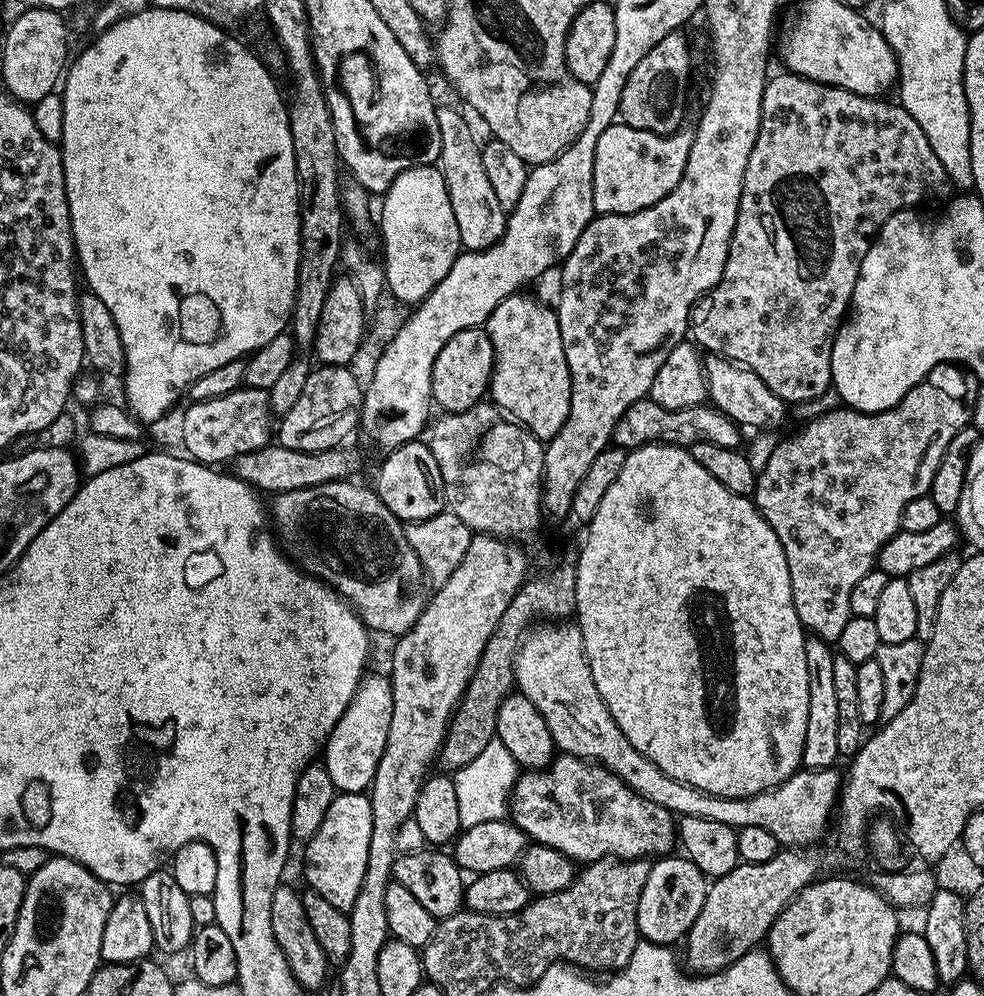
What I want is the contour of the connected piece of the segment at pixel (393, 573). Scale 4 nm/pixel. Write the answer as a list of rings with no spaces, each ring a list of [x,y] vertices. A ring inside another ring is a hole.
[[[351,479],[335,480],[334,482],[326,482],[322,486],[306,486],[306,490],[286,490],[285,492],[275,493],[271,497],[272,504],[270,500],[270,520],[274,525],[275,535],[278,537],[283,551],[287,553],[297,568],[329,584],[332,587],[332,591],[344,597],[355,608],[356,615],[364,623],[365,628],[371,630],[373,633],[385,632],[386,635],[392,636],[391,638],[399,638],[408,633],[414,624],[418,622],[420,615],[424,613],[424,605],[426,603],[426,592],[424,596],[424,588],[426,589],[424,567],[420,565],[418,554],[414,554],[410,542],[406,542],[406,534],[404,533],[404,524],[402,521],[384,505],[382,498],[378,498],[375,490],[371,487],[363,488],[360,484],[352,483]]]

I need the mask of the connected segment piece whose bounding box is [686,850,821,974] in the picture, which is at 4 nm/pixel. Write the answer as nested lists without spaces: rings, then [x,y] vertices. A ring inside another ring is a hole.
[[[781,850],[770,862],[739,863],[730,874],[715,877],[708,885],[706,902],[694,918],[686,937],[687,967],[696,974],[720,972],[753,951],[767,937],[773,922],[807,884],[821,875],[820,860],[812,850]]]

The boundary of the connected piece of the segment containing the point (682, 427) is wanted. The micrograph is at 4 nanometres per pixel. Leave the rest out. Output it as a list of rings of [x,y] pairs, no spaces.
[[[650,398],[634,402],[618,418],[614,426],[612,444],[617,448],[631,450],[641,448],[644,444],[673,444],[676,448],[691,449],[694,444],[714,442],[714,446],[740,448],[741,425],[736,424],[726,414],[722,414],[711,403],[705,402],[698,406],[686,406],[686,410],[666,410],[666,406],[658,406]]]

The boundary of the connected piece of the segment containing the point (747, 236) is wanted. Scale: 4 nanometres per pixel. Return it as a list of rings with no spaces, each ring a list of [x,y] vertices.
[[[784,70],[781,73],[781,76],[773,75],[764,85],[758,136],[754,142],[754,150],[750,150],[750,158],[746,162],[746,178],[742,182],[738,218],[722,278],[696,301],[688,319],[688,330],[691,339],[705,353],[724,356],[733,364],[750,369],[758,374],[758,378],[762,378],[762,382],[766,382],[766,386],[770,386],[770,390],[774,390],[774,394],[778,394],[778,398],[795,406],[818,398],[832,388],[832,343],[852,303],[854,282],[858,282],[862,258],[866,258],[866,250],[870,250],[880,228],[901,208],[923,205],[920,203],[931,192],[936,196],[947,197],[950,184],[942,170],[942,162],[938,162],[934,150],[930,150],[930,142],[926,142],[926,134],[922,134],[922,126],[918,126],[918,122],[914,122],[914,118],[910,118],[910,114],[906,114],[899,103],[892,101],[891,104],[888,98],[859,96],[845,88],[835,88],[832,84],[807,80],[805,76],[797,76],[795,72]]]

